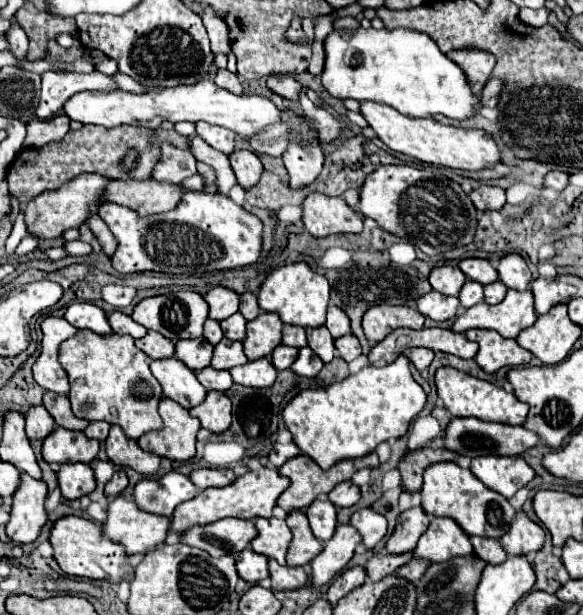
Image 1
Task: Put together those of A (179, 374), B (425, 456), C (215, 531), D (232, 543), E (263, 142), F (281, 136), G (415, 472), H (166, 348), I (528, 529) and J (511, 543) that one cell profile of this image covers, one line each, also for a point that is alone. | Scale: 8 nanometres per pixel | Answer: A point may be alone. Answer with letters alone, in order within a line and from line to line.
A
B G
C D
E F
H
I J

